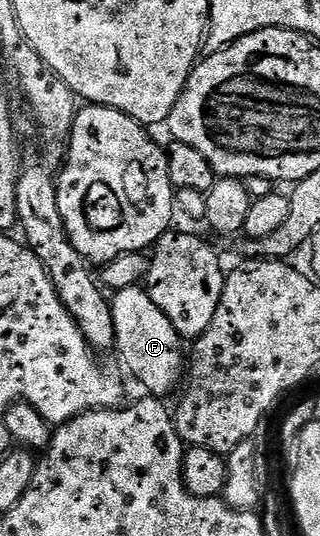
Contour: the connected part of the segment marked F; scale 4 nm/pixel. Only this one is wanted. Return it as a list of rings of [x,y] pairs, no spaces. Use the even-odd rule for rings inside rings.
[[[141,285],[116,292],[112,296],[111,306],[117,338],[115,351],[116,354],[121,354],[126,369],[149,390],[146,392],[150,396],[166,397],[173,390],[176,392],[187,367],[187,351],[186,348],[181,348],[182,337],[175,325],[167,321],[163,309],[151,301],[149,292]]]

